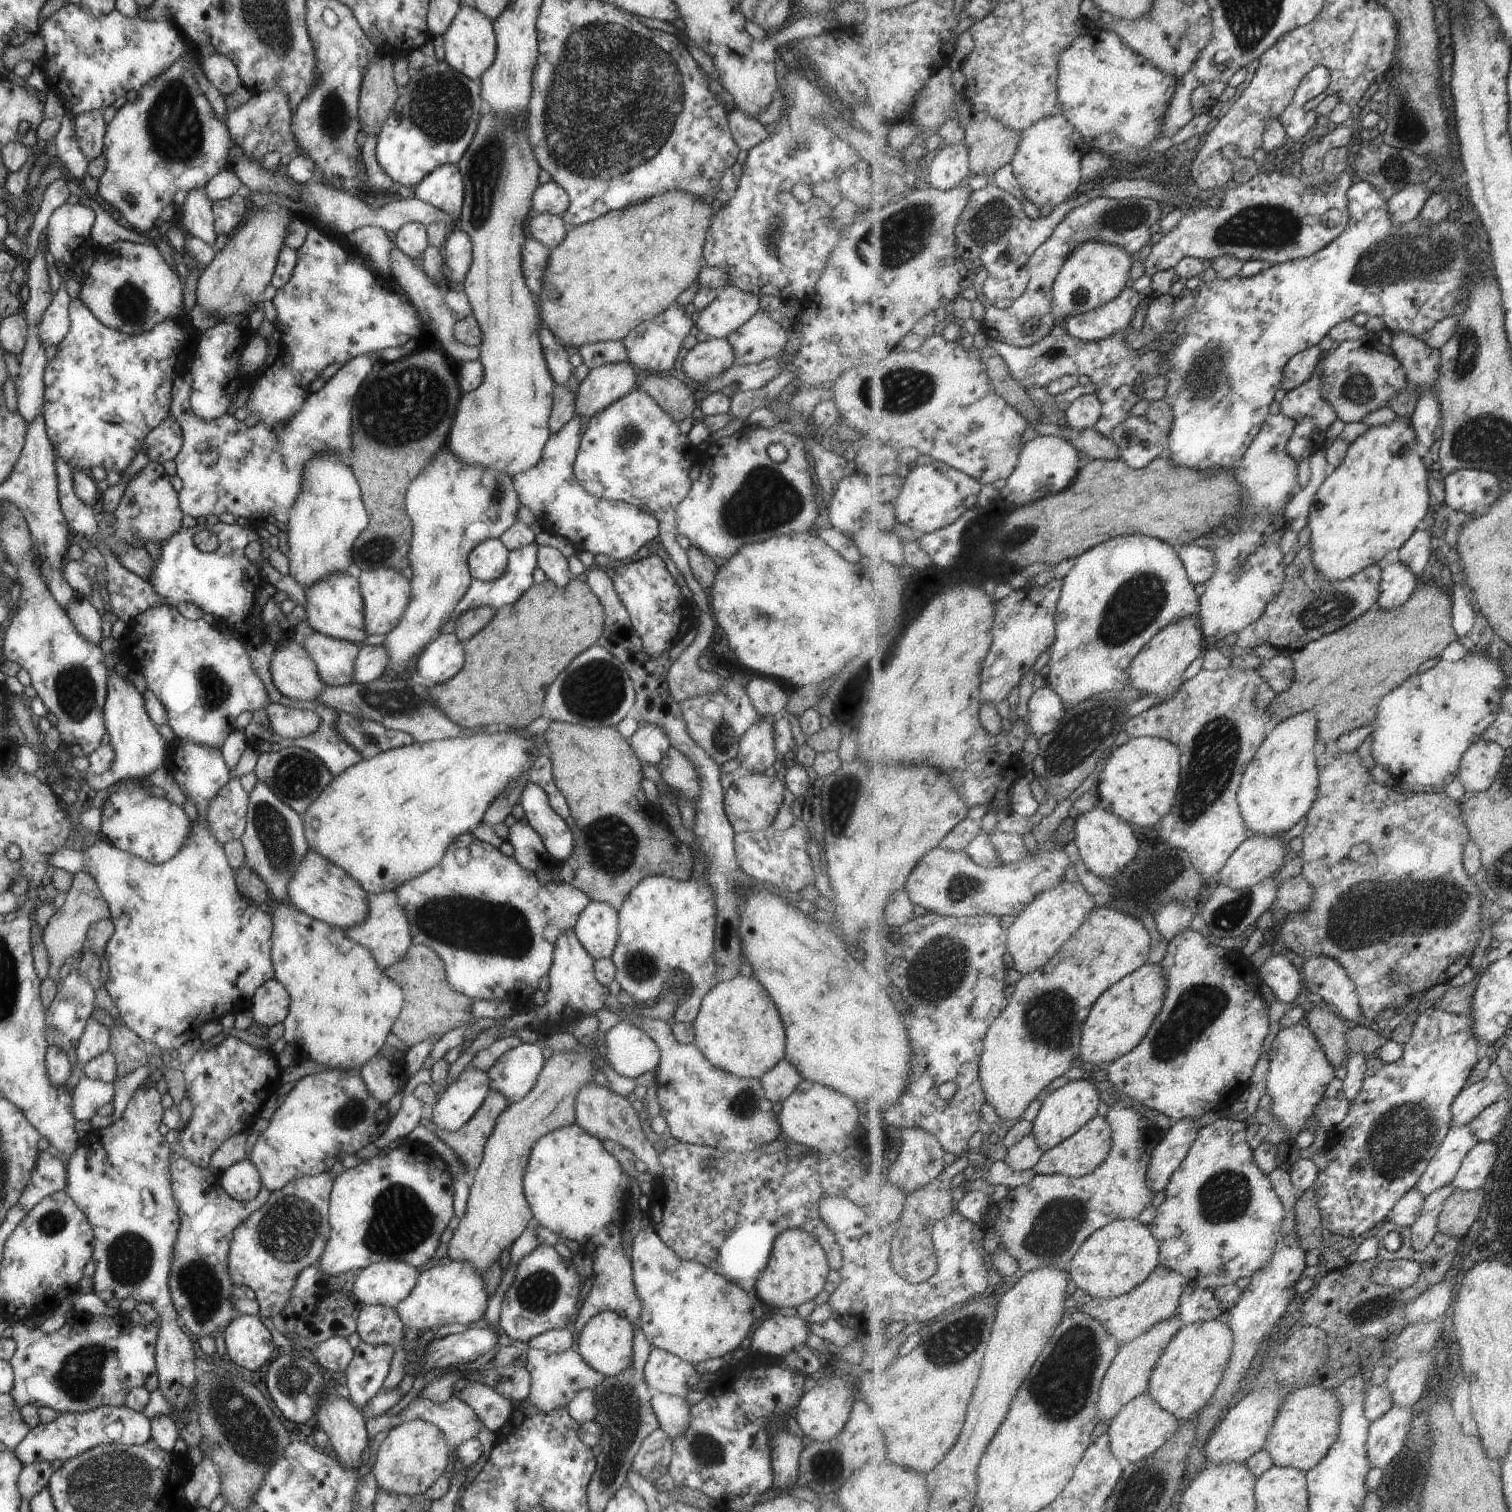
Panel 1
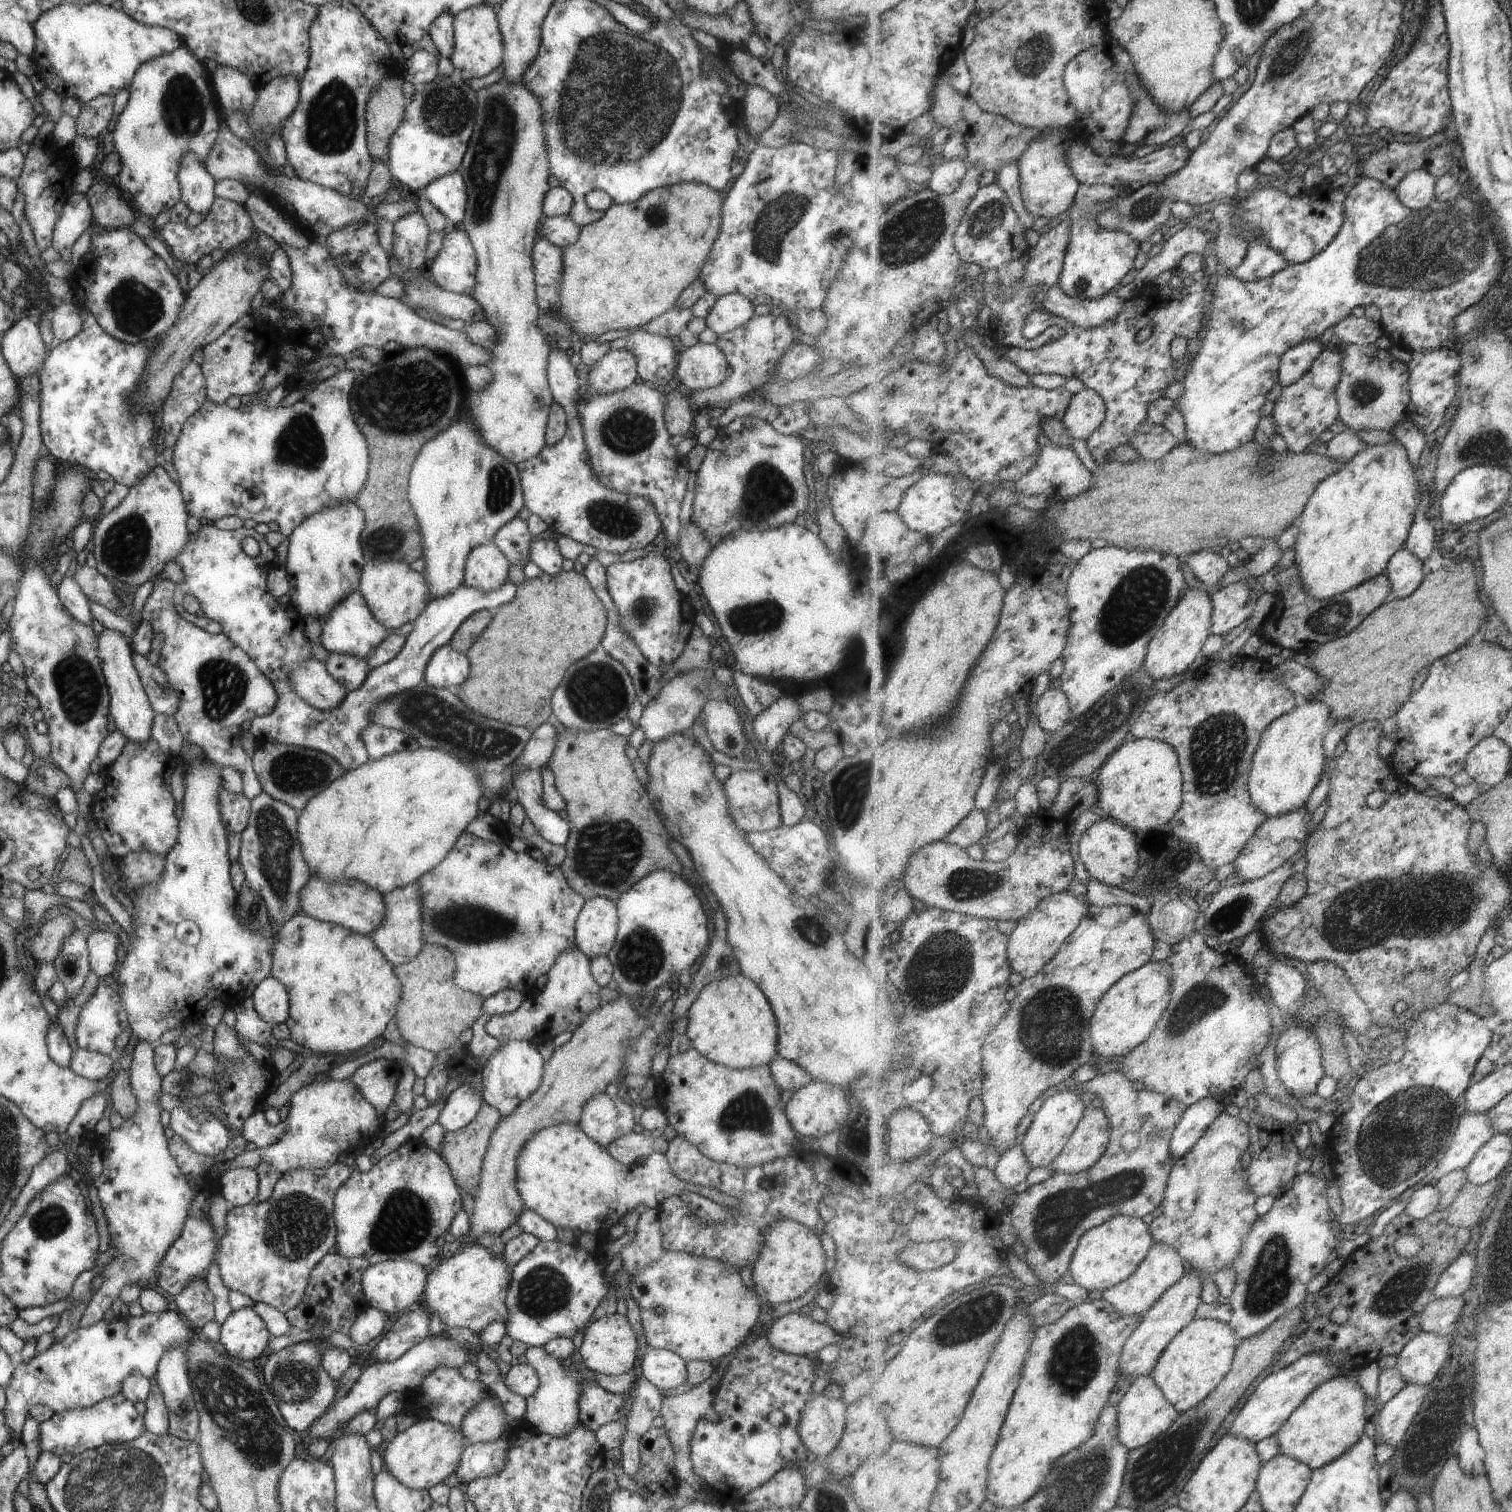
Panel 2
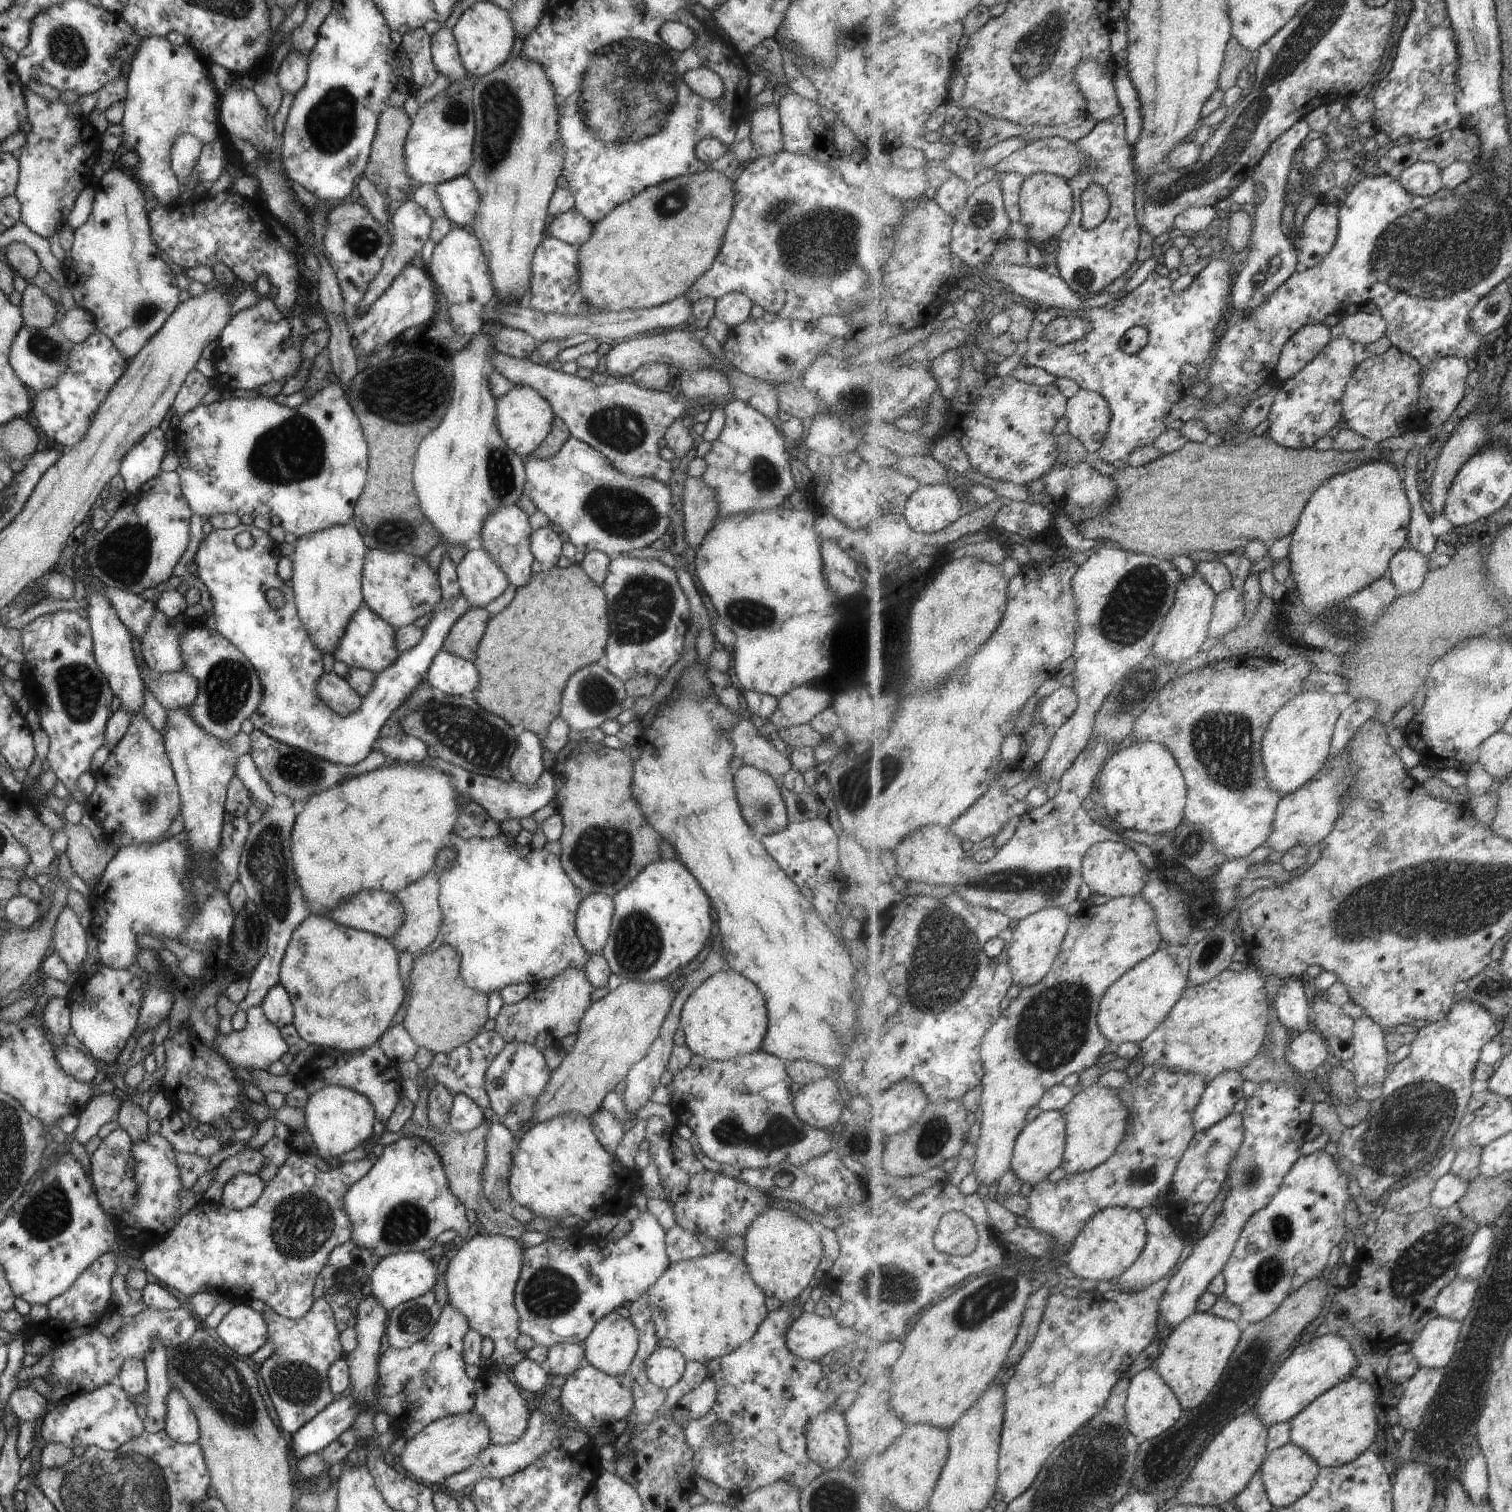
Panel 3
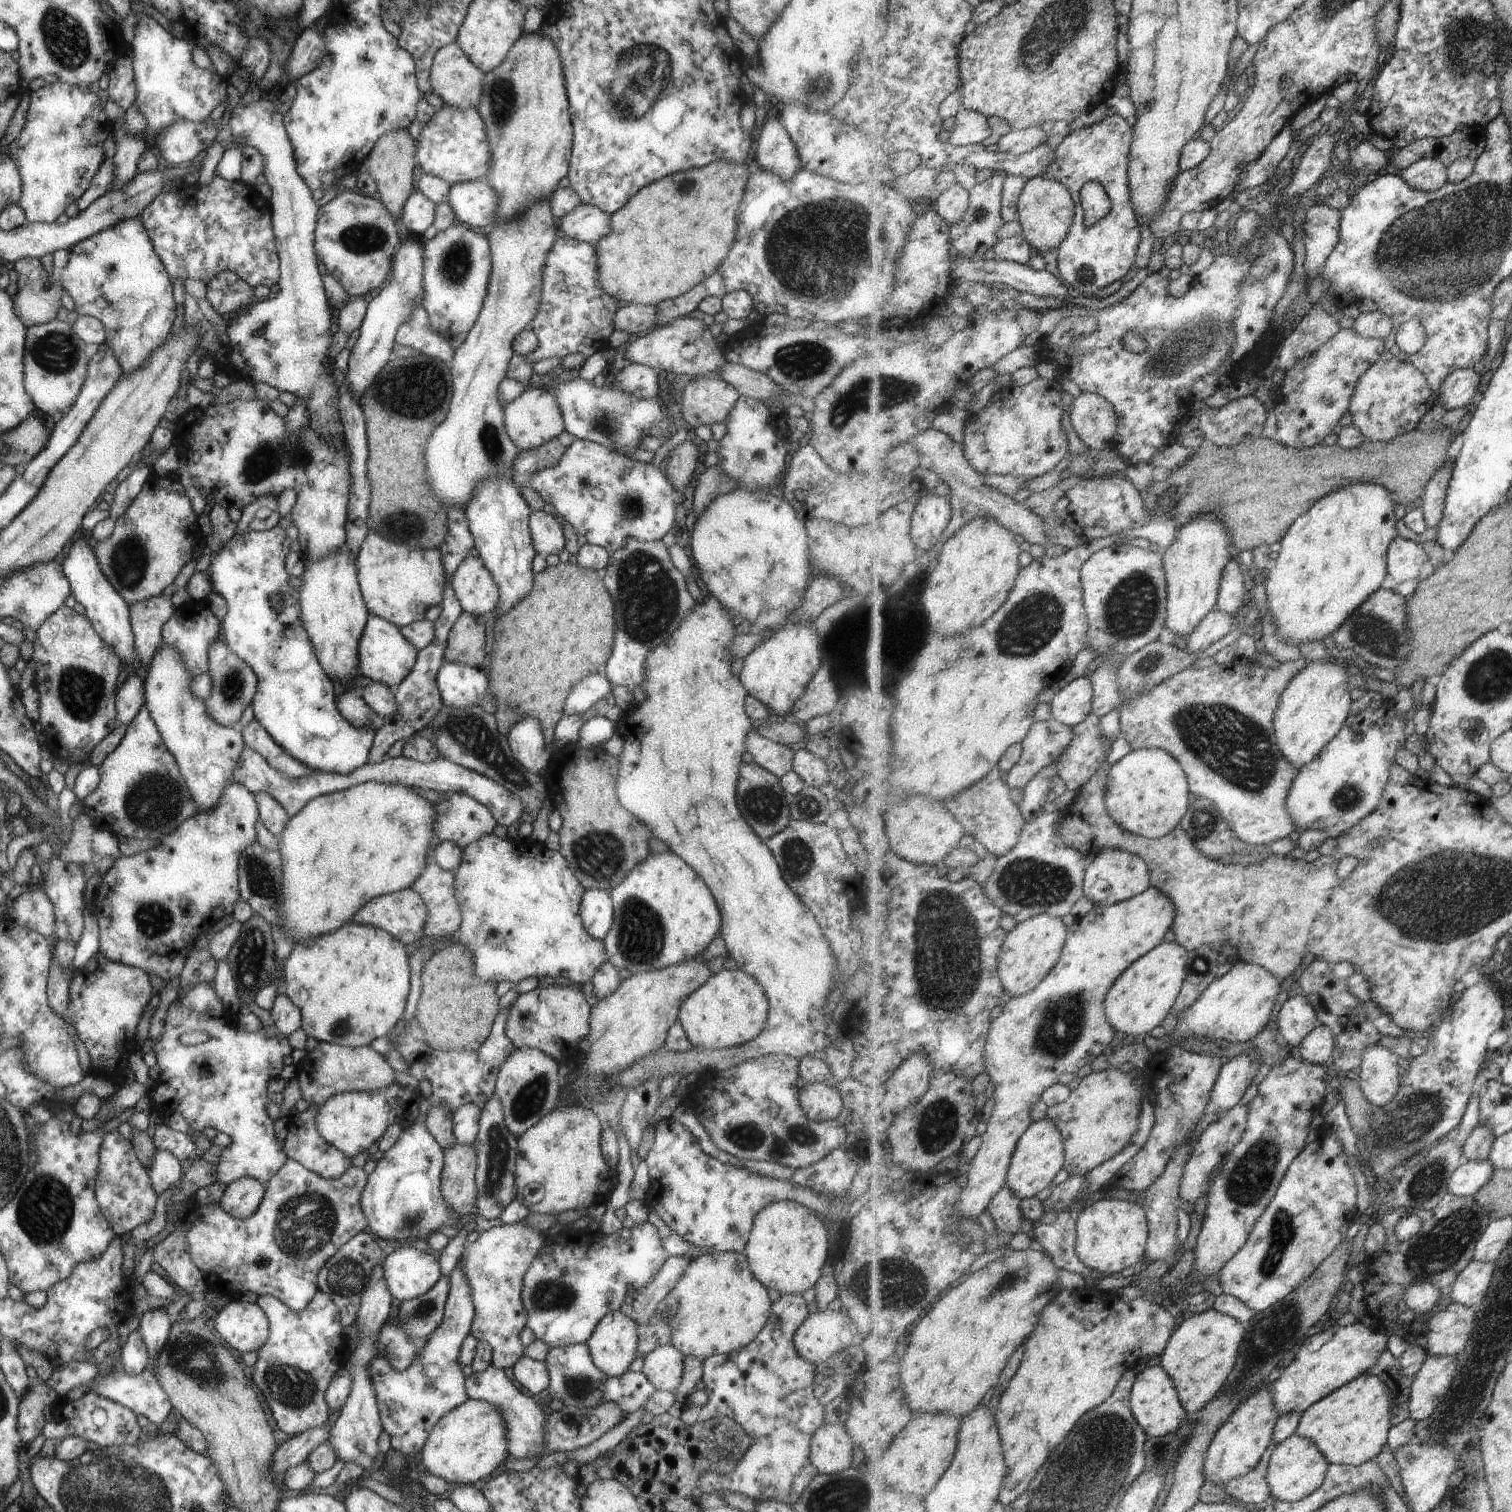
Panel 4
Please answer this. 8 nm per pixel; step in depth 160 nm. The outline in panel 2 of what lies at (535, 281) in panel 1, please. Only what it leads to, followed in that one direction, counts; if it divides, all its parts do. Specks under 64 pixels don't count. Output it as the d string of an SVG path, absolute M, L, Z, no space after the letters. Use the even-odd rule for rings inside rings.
M537 238L531 248L535 303L541 312L557 304L561 282L561 249L545 239Z

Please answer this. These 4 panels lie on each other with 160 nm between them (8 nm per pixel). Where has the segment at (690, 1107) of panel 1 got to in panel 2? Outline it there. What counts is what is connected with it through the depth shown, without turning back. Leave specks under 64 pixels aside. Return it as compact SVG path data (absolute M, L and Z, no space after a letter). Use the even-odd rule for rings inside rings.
M690 1047L686 1051L670 1055L661 1076L657 1078L655 1098L659 1103L659 1107L667 1114L667 1123L673 1127L677 1135L689 1142L703 1156L719 1163L731 1164L732 1166L747 1166L747 1168L755 1166L755 1164L762 1166L766 1162L771 1162L776 1158L786 1158L789 1154L796 1154L795 1147L800 1144L797 1140L798 1135L795 1134L785 1117L784 1106L779 1099L780 1092L777 1090L777 1086L773 1084L773 1080L771 1080L769 1074L769 1065L757 1066L757 1068L751 1070L729 1069L705 1059Z

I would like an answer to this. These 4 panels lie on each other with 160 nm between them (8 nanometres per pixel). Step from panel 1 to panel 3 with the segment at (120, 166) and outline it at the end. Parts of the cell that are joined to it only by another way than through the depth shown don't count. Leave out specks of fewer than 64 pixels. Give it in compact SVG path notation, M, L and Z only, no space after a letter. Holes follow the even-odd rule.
M166 37L143 38L124 72L126 95L119 125L120 150L137 154L135 180L146 186L157 204L166 206L184 196L180 181L171 170L171 146L180 134L192 134L205 144L218 137L218 92L206 64L186 42L173 46Z

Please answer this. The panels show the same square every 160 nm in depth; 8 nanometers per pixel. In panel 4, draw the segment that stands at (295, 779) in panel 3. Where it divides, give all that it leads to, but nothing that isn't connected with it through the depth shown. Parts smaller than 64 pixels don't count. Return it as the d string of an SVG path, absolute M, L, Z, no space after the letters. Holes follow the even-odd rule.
M252 719L247 722L239 731L244 744L255 753L260 754L275 770L281 771L291 778L299 778L301 775L315 772L297 762L296 758L283 750L257 720Z

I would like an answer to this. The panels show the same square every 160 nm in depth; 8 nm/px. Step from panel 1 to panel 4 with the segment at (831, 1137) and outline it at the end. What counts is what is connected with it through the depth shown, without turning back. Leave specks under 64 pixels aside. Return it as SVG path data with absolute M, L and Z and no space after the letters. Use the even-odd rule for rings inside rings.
M805 1083L798 1090L798 1102L805 1116L811 1121L835 1119L842 1100L834 1084Z

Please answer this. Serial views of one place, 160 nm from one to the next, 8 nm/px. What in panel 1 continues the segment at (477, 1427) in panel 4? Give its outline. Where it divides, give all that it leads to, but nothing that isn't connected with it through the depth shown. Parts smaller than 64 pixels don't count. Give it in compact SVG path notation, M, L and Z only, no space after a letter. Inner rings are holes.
M411 1420L392 1427L379 1444L375 1460L370 1468L376 1488L389 1492L414 1496L422 1494L439 1476L446 1474L447 1442L443 1432L423 1420Z

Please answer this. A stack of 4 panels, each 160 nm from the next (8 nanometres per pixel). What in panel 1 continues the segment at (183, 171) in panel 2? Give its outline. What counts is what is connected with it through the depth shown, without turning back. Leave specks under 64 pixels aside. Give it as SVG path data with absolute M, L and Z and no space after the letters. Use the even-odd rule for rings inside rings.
M203 188L189 190L183 202L182 216L178 223L191 237L200 239L209 246L212 246L216 240L211 204Z

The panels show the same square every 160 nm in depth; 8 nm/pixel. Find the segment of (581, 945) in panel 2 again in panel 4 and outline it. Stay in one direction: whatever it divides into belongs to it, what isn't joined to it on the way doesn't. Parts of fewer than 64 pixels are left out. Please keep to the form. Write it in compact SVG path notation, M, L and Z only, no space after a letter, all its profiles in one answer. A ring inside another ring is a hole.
M585 889L579 899L578 914L589 936L601 941L613 920L612 902L608 891Z

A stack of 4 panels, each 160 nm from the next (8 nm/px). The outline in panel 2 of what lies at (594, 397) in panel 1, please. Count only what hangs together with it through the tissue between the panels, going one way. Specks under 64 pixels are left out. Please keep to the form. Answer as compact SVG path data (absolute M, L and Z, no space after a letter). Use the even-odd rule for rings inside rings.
M609 350L587 372L587 392L601 396L623 390L634 383L636 360L627 350Z

